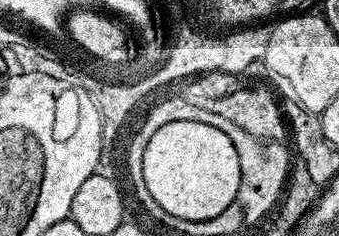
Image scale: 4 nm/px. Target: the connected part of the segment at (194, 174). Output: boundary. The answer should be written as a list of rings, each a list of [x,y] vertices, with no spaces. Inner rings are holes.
[[[173,120],[152,134],[146,147],[141,149],[140,159],[144,174],[142,188],[166,211],[167,217],[207,220],[235,207],[240,190],[240,158],[236,158],[236,146],[232,146],[232,138],[224,130],[216,130],[216,126],[204,122]]]

